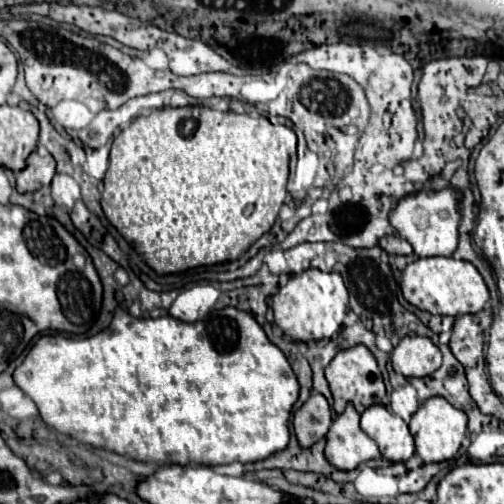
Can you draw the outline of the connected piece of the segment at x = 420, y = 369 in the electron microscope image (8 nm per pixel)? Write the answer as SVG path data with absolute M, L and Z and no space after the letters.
M406 335L394 349L392 367L404 377L424 377L434 373L442 363L440 349L420 335Z

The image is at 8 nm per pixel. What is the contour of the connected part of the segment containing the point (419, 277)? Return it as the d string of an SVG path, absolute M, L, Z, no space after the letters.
M426 257L406 265L402 271L400 289L408 303L432 315L474 315L482 311L490 299L486 283L478 269L468 261L456 261L452 257Z

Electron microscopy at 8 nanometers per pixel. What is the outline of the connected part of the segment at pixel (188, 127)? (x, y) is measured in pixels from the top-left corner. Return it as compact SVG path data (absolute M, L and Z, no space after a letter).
M164 107L156 109L146 117L138 117L128 125L112 143L110 149L109 166L104 177L104 191L102 191L102 209L108 221L122 233L122 237L136 249L136 253L158 273L180 273L200 265L216 265L224 261L236 259L242 251L246 251L254 241L258 241L264 233L268 233L278 217L278 211L286 199L286 183L288 183L288 163L290 157L296 153L296 133L284 125L272 125L266 117L250 117L246 113L234 111L216 111L210 107Z

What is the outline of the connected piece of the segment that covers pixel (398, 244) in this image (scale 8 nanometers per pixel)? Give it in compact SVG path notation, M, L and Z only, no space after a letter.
M386 235L380 239L380 247L386 251L386 253L392 253L392 255L412 255L412 245L398 237L398 235Z

